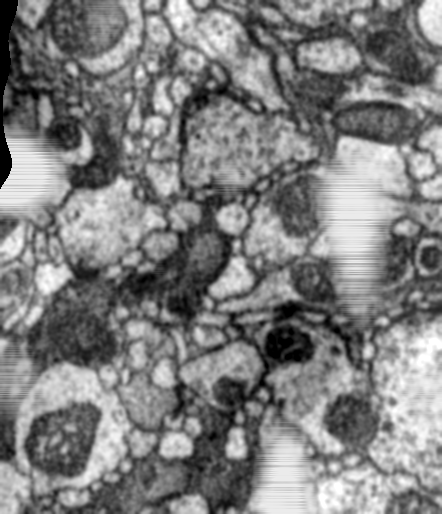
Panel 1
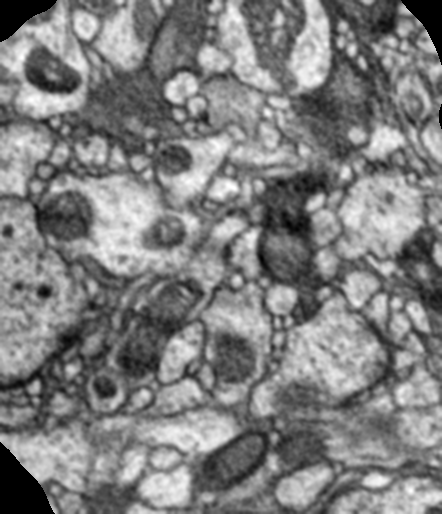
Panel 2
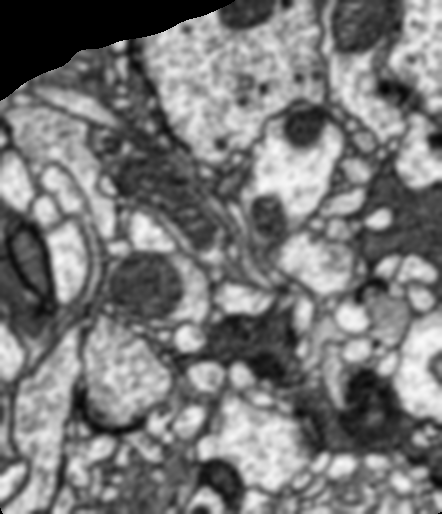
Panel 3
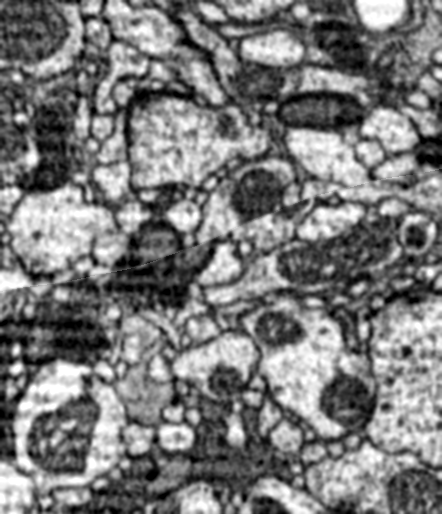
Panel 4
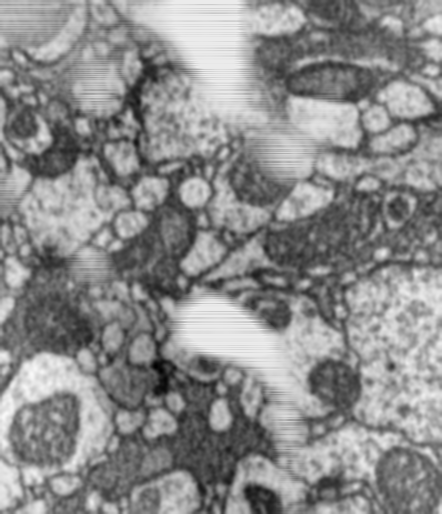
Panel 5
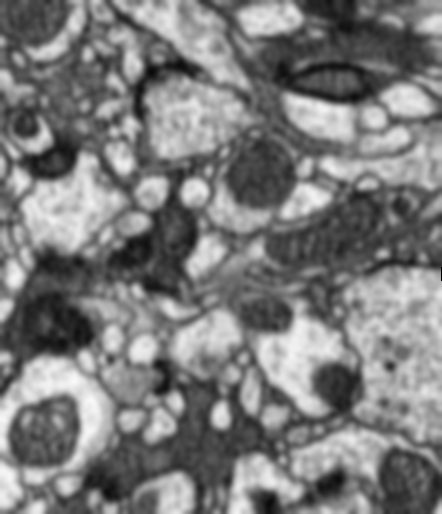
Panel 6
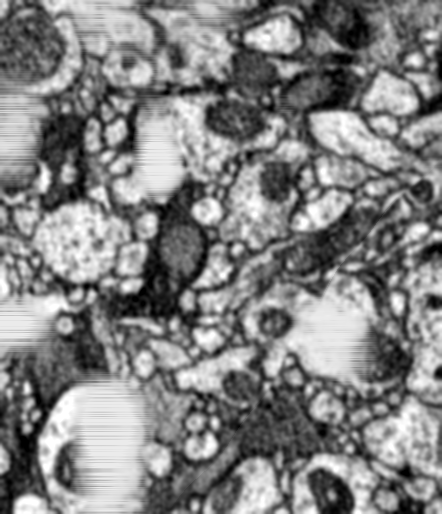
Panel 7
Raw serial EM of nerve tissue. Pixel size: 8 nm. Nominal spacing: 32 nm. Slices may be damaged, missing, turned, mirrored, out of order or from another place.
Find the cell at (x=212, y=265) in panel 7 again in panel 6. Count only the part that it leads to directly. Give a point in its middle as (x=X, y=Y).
(x=209, y=249)

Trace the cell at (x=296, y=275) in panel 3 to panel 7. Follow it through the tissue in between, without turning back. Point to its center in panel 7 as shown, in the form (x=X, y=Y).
(x=232, y=376)

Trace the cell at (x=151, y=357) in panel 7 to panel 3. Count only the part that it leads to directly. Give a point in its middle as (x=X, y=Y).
(x=359, y=348)

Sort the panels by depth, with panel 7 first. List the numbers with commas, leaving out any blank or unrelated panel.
7, 2, 4, 1, 5, 6, 3

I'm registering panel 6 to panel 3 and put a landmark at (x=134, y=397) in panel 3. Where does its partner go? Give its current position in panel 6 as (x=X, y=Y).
(x=164, y=118)

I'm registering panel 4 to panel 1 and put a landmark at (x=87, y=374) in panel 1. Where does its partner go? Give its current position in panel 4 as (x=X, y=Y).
(x=83, y=373)

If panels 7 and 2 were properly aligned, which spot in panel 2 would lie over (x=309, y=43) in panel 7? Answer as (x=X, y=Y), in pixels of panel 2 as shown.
(x=267, y=497)

